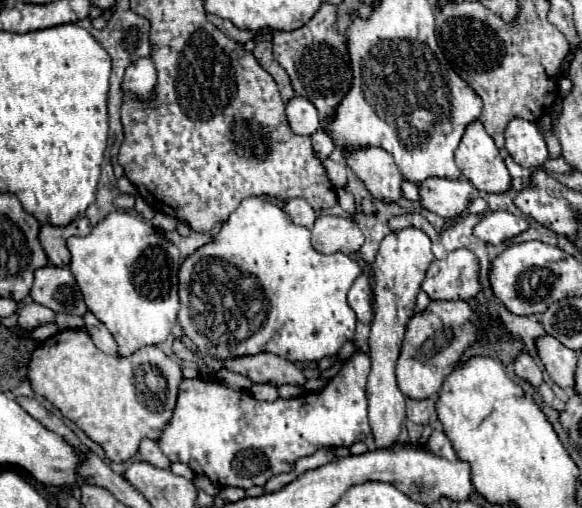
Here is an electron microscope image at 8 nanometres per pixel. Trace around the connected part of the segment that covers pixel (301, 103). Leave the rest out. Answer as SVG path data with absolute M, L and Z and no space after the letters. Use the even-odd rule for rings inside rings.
M293 97L287 103L287 121L295 135L311 137L315 131L321 129L321 121L315 111L315 105L311 101L299 99L299 97Z

